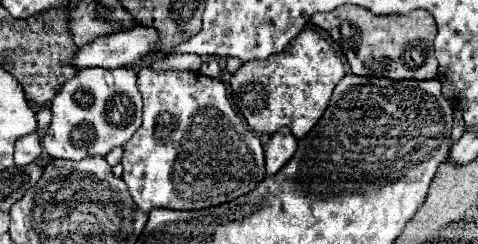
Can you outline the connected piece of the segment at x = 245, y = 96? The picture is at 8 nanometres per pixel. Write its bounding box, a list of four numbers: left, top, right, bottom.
[230,29,344,139]

